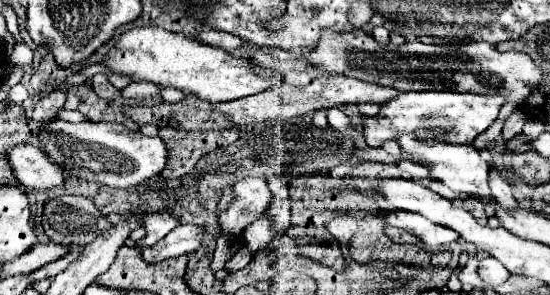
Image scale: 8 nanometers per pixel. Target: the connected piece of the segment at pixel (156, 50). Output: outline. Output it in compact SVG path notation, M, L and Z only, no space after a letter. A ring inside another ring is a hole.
M138 27L124 31L116 47L106 55L104 65L114 73L132 77L134 81L150 81L160 87L188 91L210 103L234 101L248 95L256 95L284 81L282 73L276 73L274 77L258 75L254 71L252 59L248 57L236 57L220 47L204 45L182 33L172 33L158 27Z

